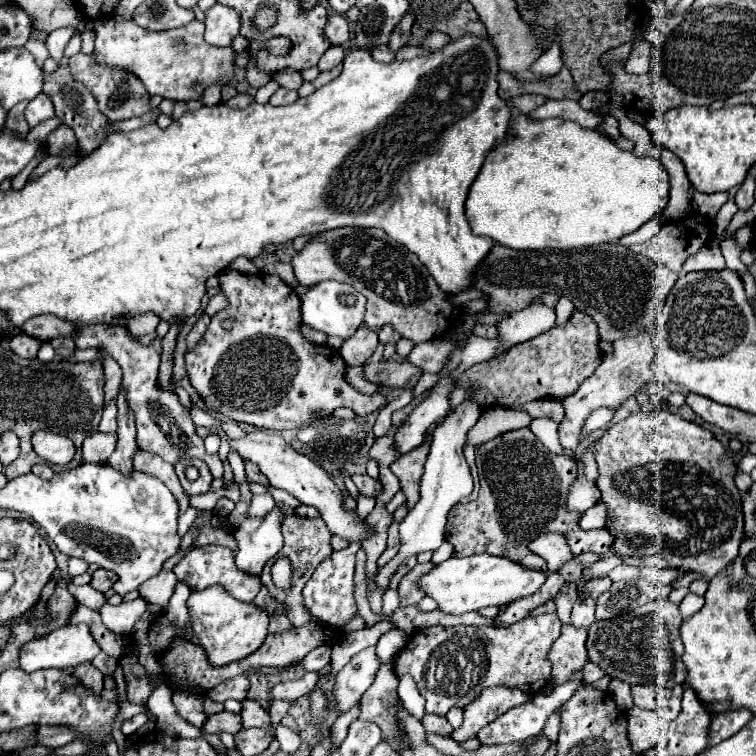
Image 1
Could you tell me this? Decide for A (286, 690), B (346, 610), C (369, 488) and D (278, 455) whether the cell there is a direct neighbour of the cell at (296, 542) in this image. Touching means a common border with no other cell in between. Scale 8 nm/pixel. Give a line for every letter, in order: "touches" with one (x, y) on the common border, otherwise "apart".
A: apart
B: touches (305, 584)
C: apart
D: touches (326, 525)

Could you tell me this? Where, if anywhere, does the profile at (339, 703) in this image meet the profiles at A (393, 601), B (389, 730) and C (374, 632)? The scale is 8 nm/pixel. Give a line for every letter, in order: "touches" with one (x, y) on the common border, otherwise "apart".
A: apart
B: touches (369, 686)
C: touches (351, 658)

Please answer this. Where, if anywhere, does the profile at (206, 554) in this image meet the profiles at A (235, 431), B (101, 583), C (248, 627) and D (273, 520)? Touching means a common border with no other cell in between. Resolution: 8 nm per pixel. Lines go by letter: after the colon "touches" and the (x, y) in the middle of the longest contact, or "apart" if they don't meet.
A: apart
B: apart
C: touches (224, 590)
D: touches (243, 570)

